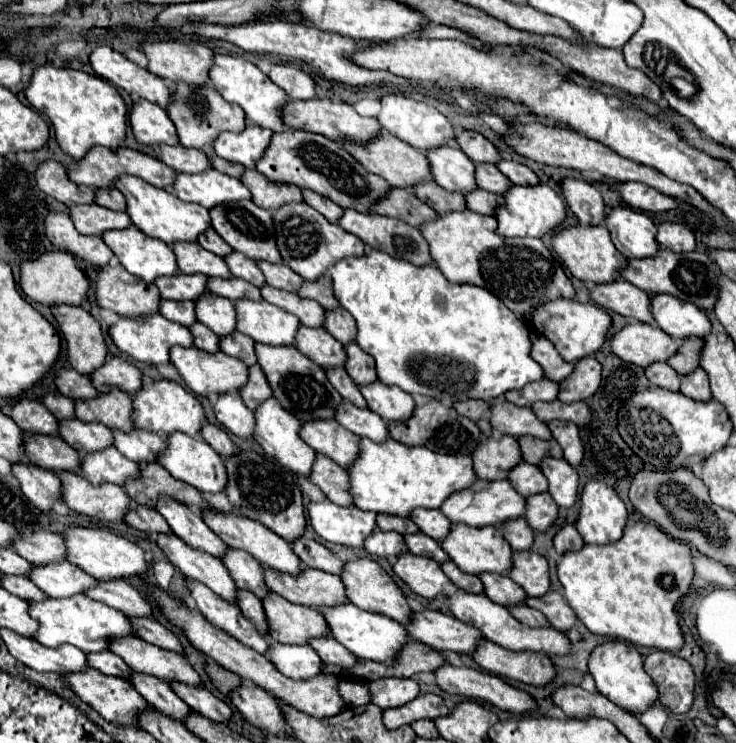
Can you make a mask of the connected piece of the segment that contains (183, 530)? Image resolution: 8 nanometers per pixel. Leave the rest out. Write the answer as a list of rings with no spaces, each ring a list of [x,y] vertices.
[[[160,498],[158,508],[156,508],[166,522],[172,526],[174,534],[180,536],[188,546],[194,550],[206,552],[216,558],[224,558],[228,552],[228,544],[220,540],[204,522],[202,512],[198,508],[188,508],[176,500],[170,498]]]

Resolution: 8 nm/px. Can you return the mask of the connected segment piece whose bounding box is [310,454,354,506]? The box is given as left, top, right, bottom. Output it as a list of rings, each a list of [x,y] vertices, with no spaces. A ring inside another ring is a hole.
[[[318,454],[310,480],[328,496],[328,500],[340,506],[354,506],[354,498],[350,492],[350,476],[330,458]]]

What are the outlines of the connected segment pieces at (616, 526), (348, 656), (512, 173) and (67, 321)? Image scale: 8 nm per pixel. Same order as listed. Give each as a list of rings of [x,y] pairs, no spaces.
[[[592,480],[584,486],[582,498],[580,498],[580,516],[576,522],[576,530],[582,534],[584,544],[612,544],[624,536],[624,528],[628,522],[628,512],[624,502],[618,498],[618,494],[604,482]]]
[[[332,638],[310,640],[310,646],[320,654],[324,664],[340,666],[344,672],[350,672],[358,664],[358,658],[352,656],[352,652],[348,652],[340,642],[336,642]]]
[[[502,160],[496,166],[500,168],[500,172],[504,172],[504,176],[508,176],[518,186],[536,186],[536,184],[540,184],[538,176],[524,164],[518,164],[518,162],[512,162],[512,160]]]
[[[54,306],[52,312],[66,338],[68,362],[80,374],[90,376],[108,358],[100,324],[80,306]]]

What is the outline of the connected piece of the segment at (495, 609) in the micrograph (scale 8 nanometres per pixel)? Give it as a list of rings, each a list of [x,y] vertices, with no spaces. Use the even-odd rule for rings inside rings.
[[[458,590],[454,596],[448,598],[448,602],[450,602],[452,614],[458,620],[462,620],[462,622],[478,628],[490,642],[494,642],[498,646],[504,646],[504,648],[516,650],[516,652],[524,652],[524,650],[542,652],[546,656],[568,656],[572,652],[572,642],[570,642],[570,638],[564,632],[560,632],[556,628],[536,628],[536,630],[528,628],[528,626],[520,624],[510,614],[510,610],[506,606],[500,606],[500,604],[492,602],[484,594],[468,594],[468,592],[464,594],[464,592]]]

